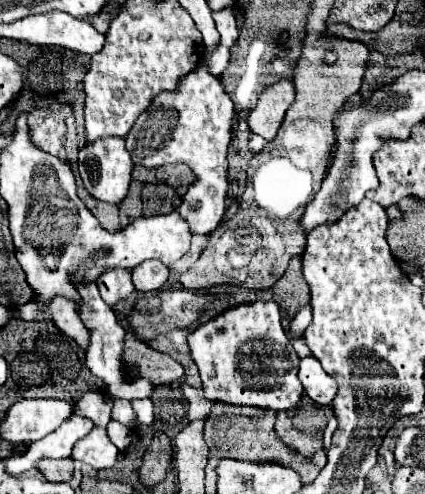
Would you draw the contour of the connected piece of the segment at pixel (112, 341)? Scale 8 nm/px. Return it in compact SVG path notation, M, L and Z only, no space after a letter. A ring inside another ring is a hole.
M85 279L77 281L75 289L79 289L79 299L81 299L79 317L81 317L83 325L89 329L89 335L91 335L91 339L89 339L91 345L87 349L87 367L91 369L91 373L107 383L107 395L113 397L113 399L143 399L143 397L149 397L155 389L149 381L143 381L143 389L135 389L135 385L127 385L121 377L121 355L123 355L125 331L119 327L111 307L101 299L95 281L85 281Z

